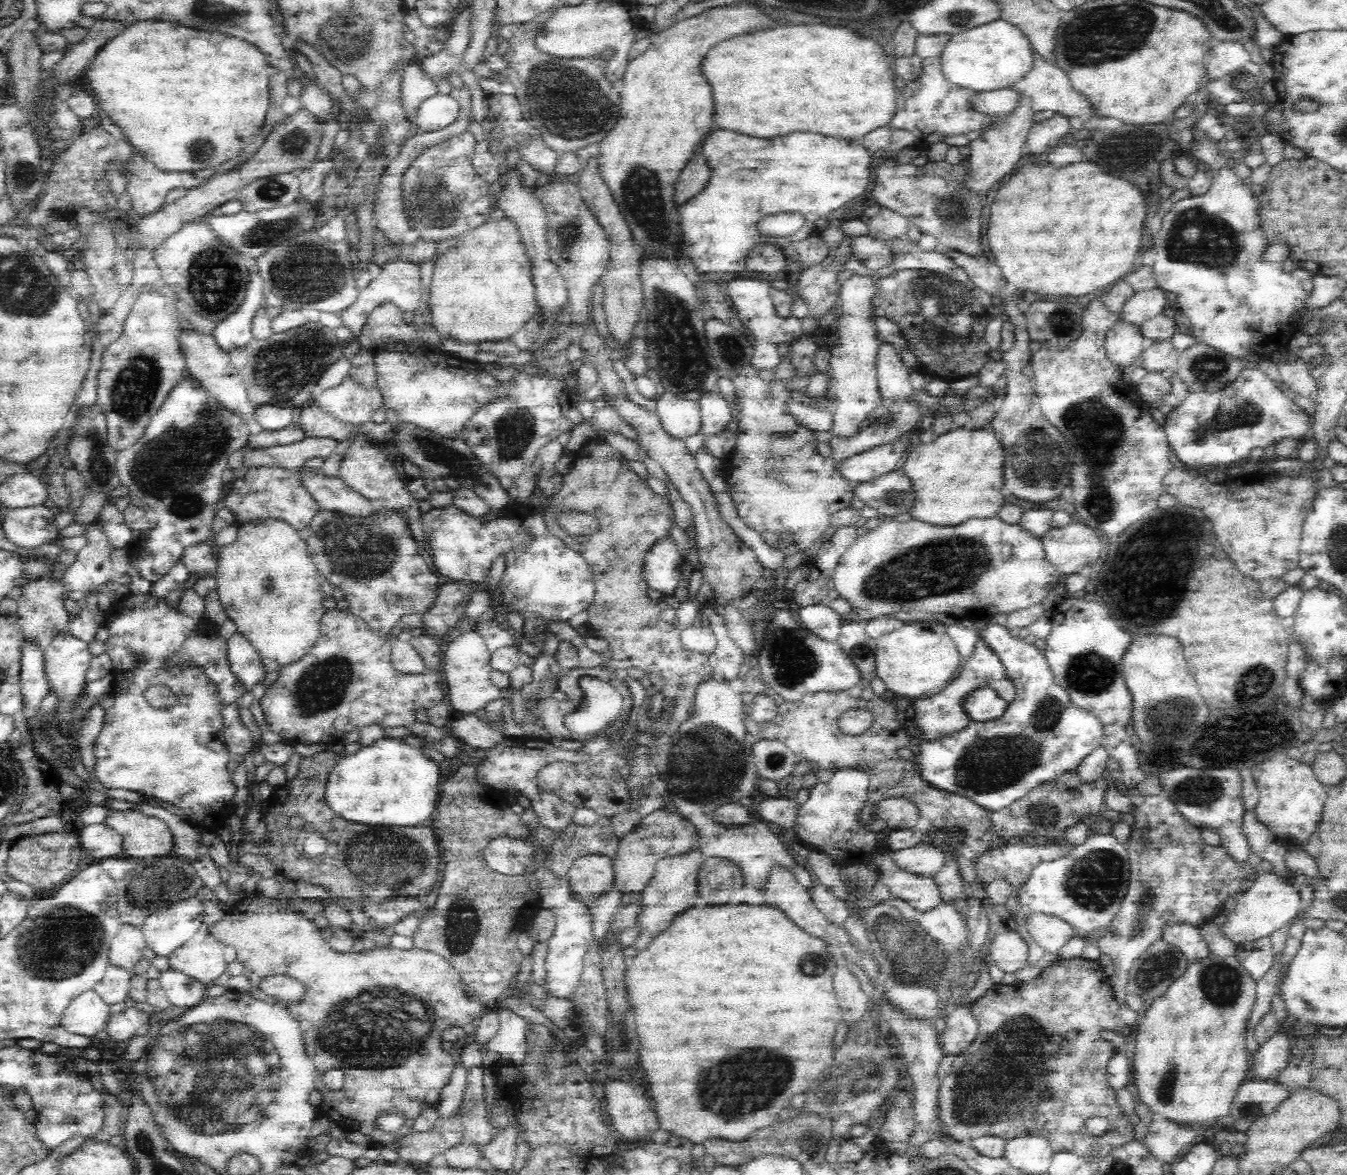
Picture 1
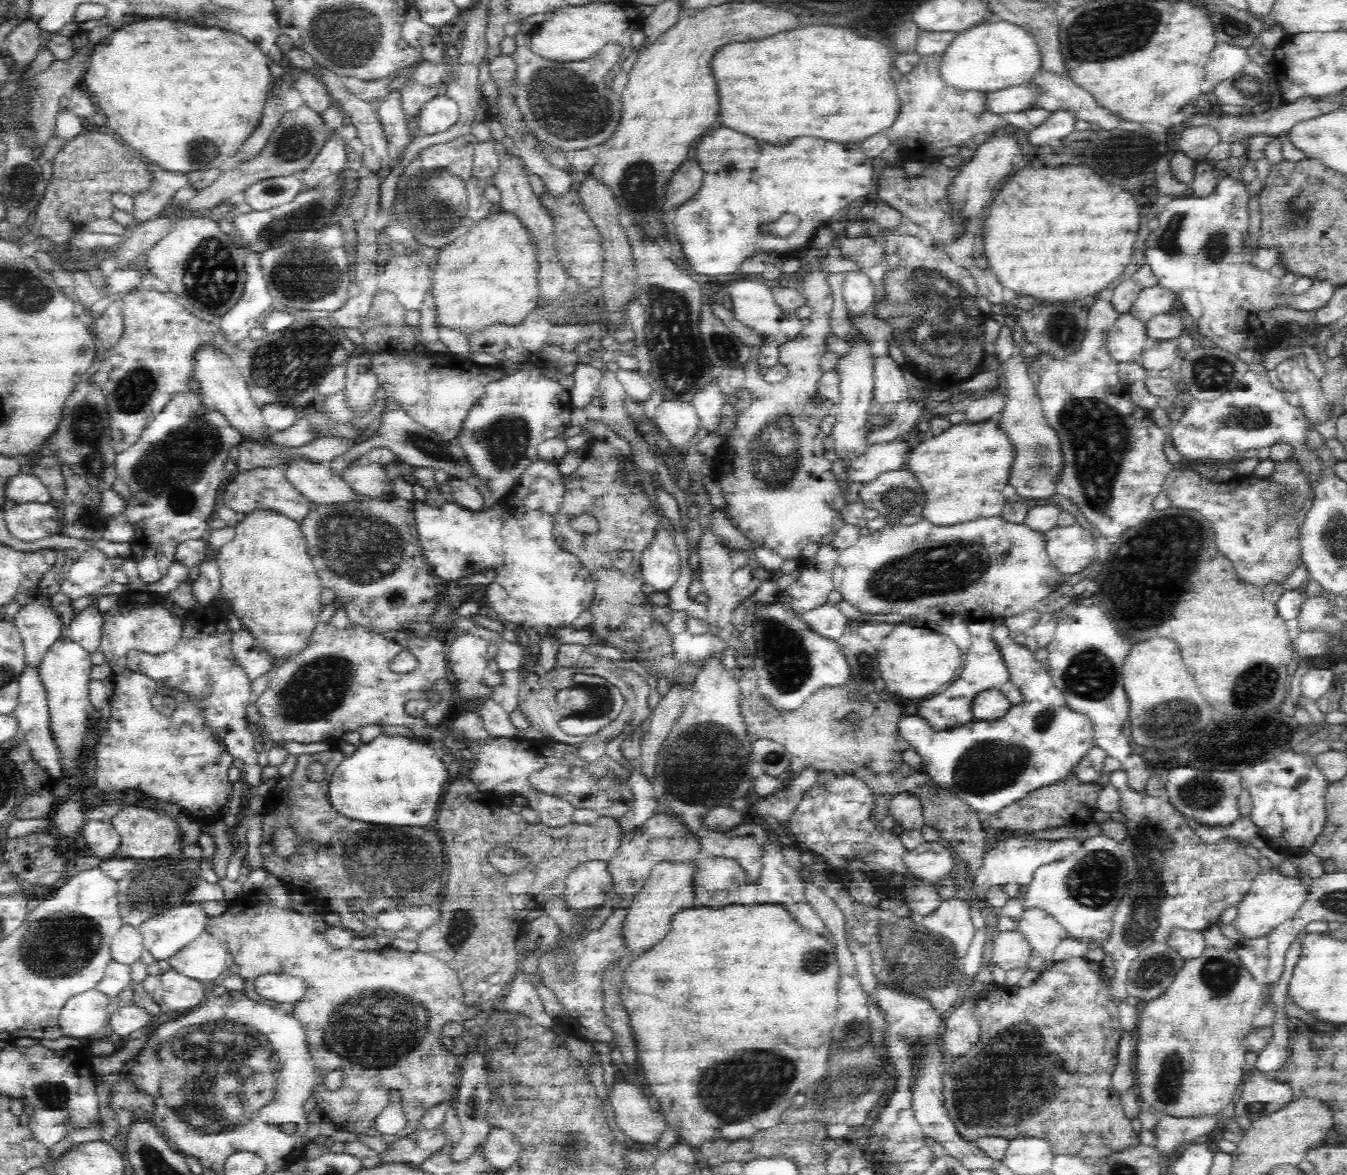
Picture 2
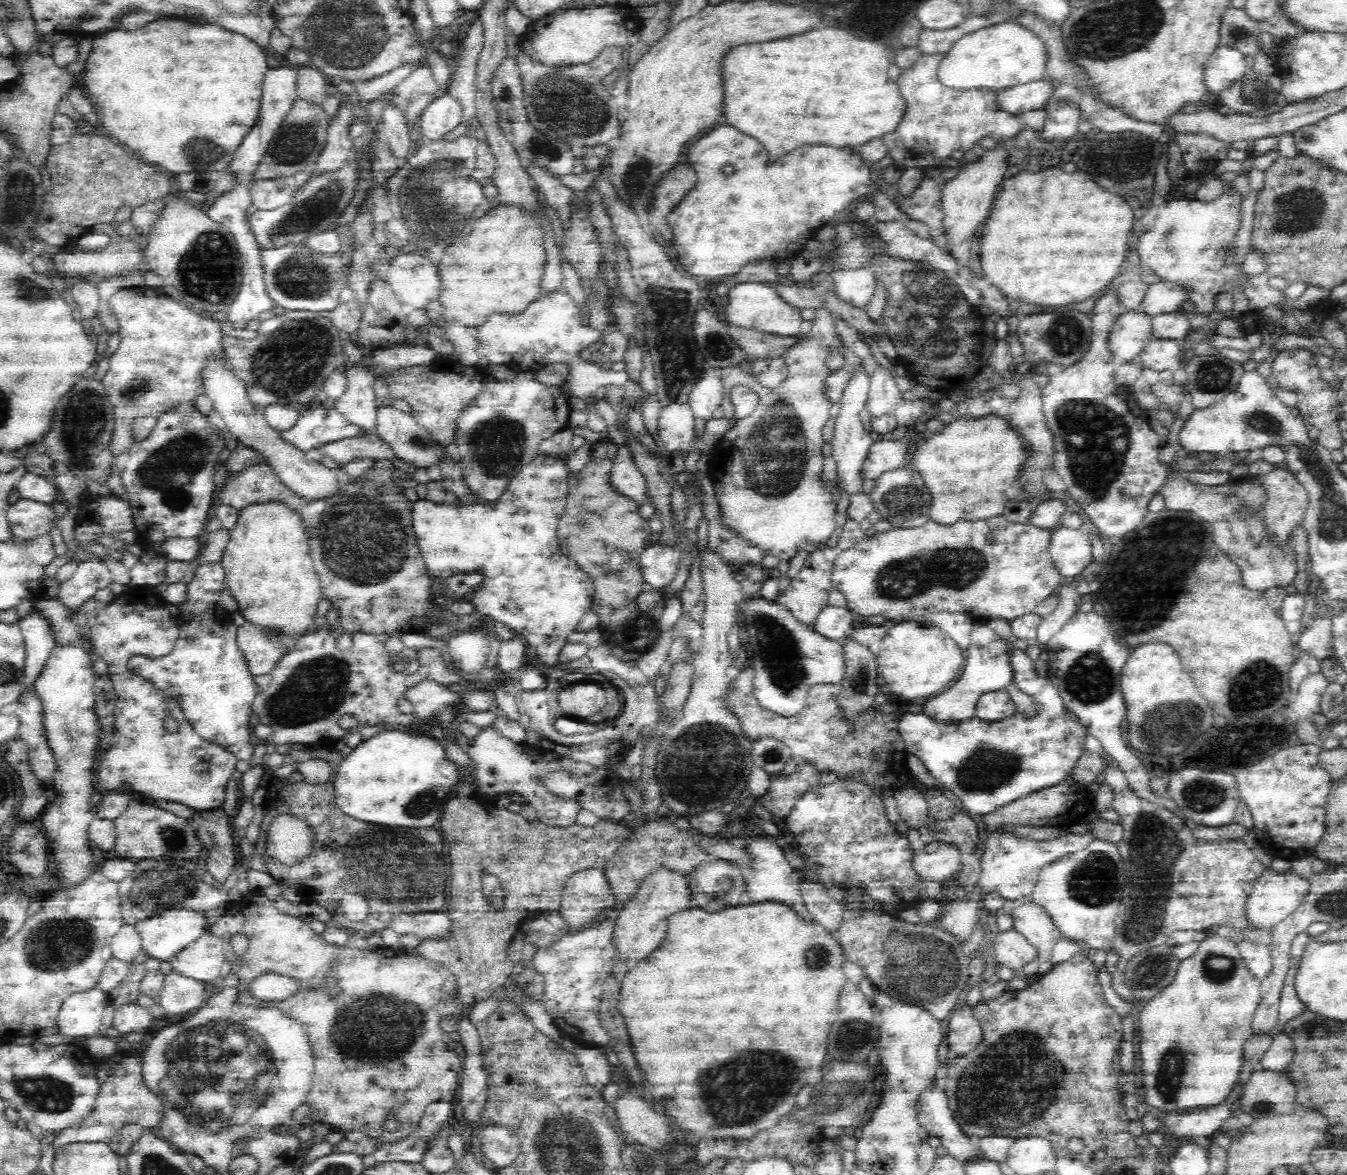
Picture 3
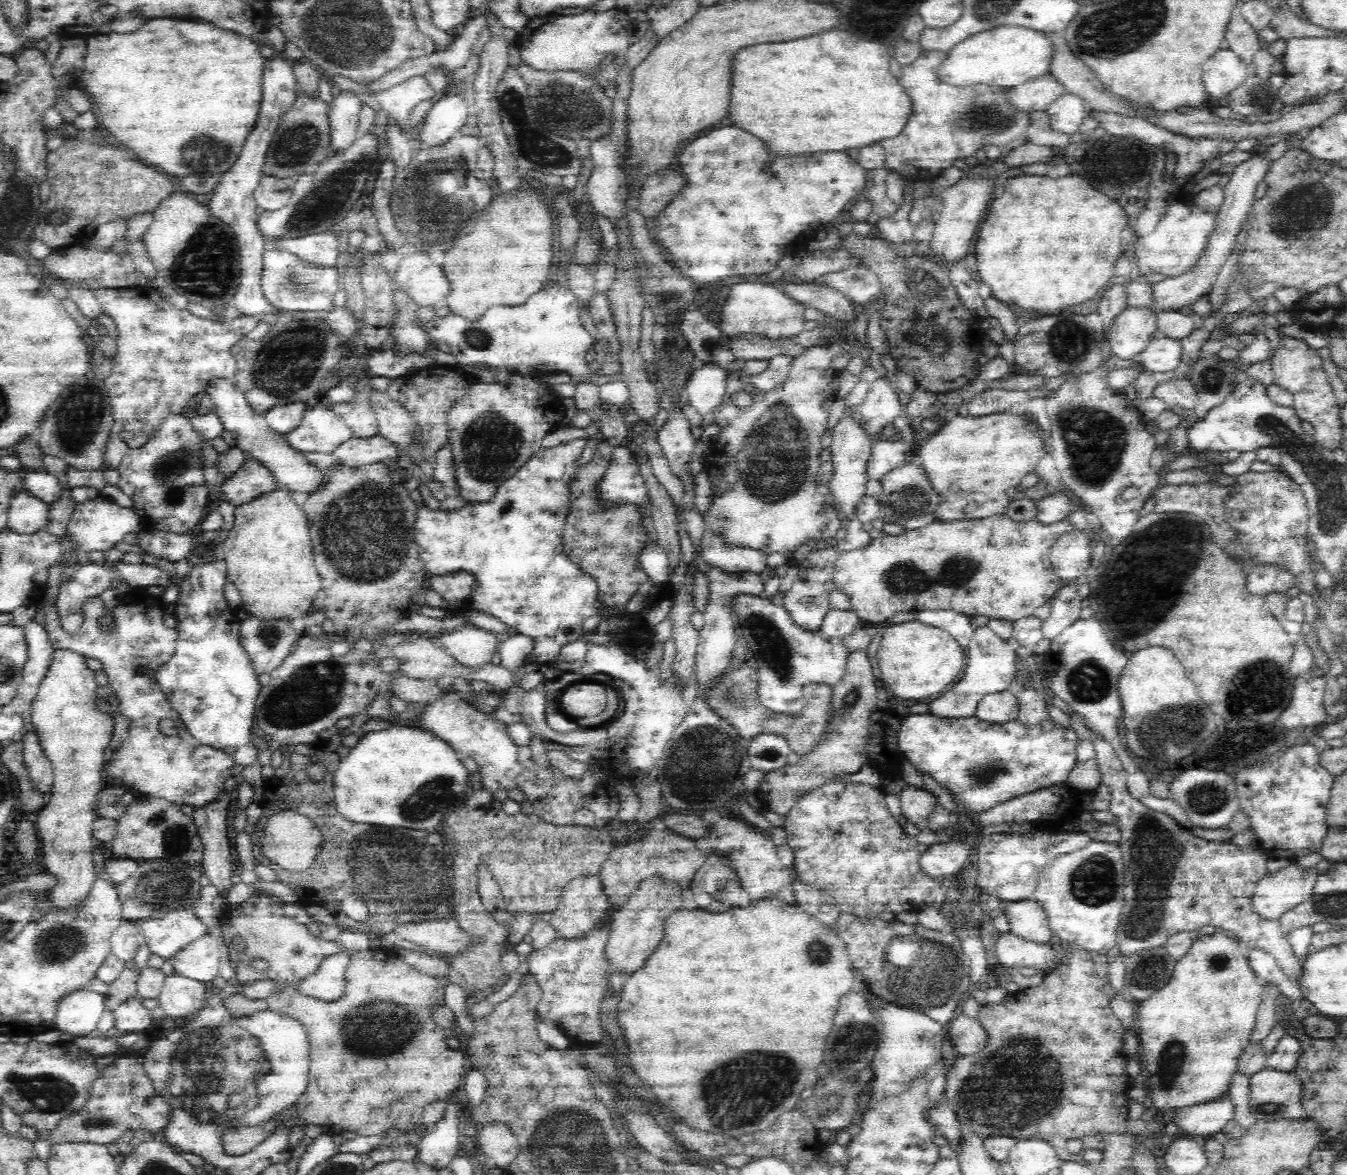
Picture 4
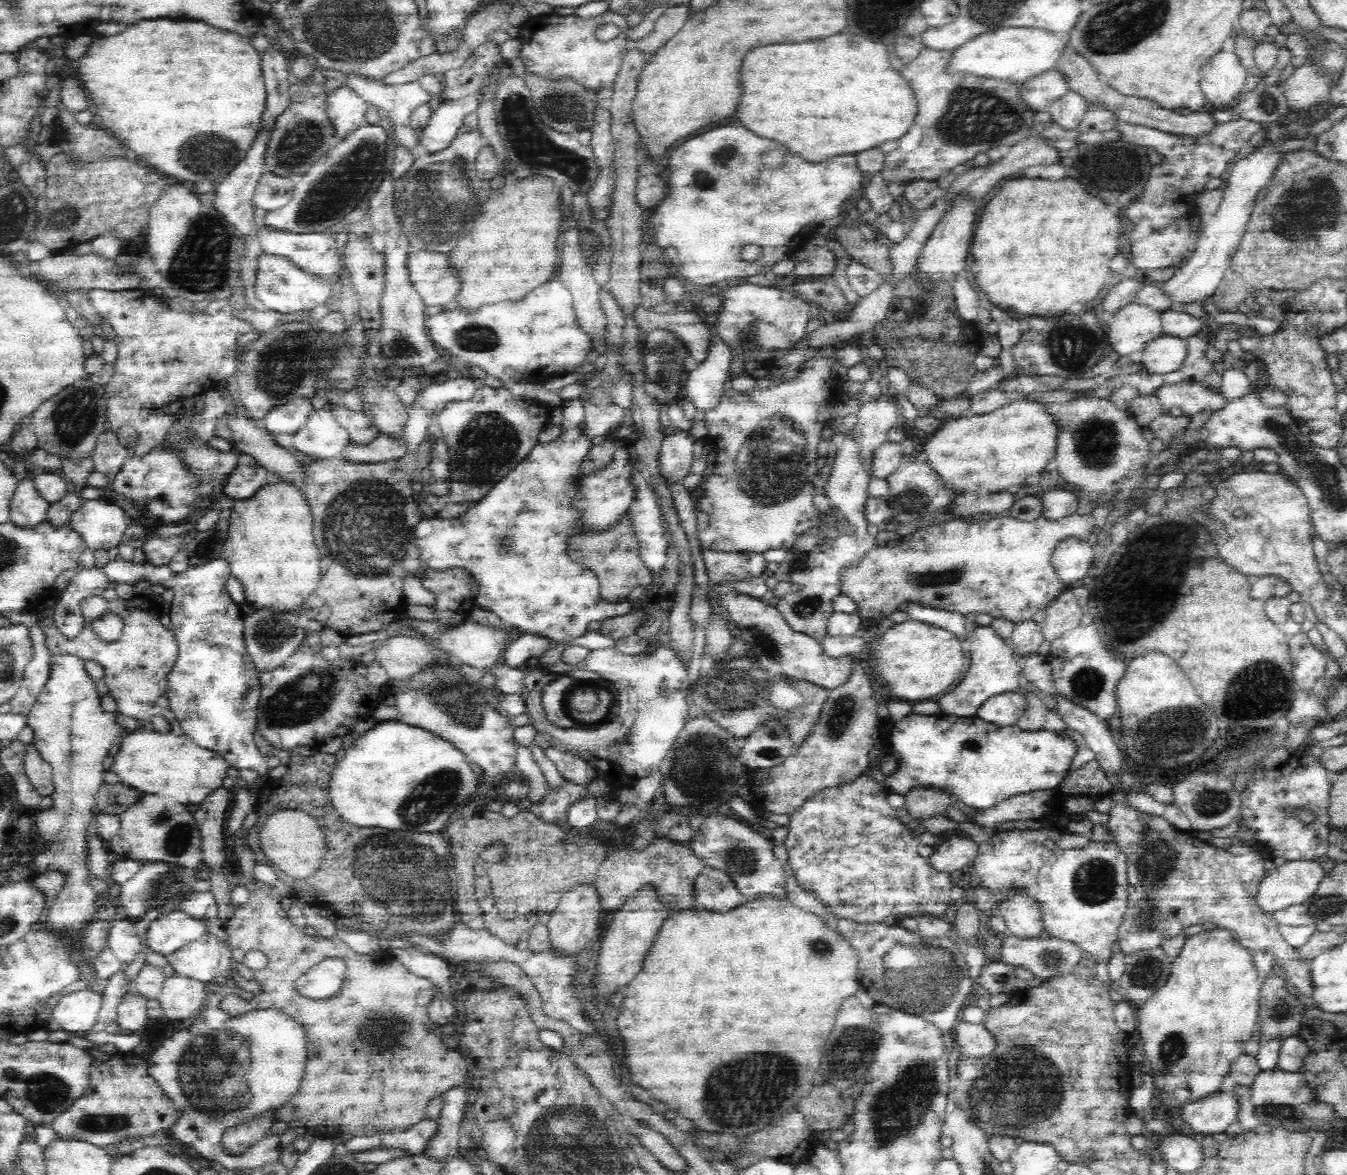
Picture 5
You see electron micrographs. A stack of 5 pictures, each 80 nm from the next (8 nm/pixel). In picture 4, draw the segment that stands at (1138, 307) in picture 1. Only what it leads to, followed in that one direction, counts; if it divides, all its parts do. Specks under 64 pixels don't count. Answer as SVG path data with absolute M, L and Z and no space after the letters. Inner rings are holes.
M1254 153L1250 160L1235 166L1229 182L1223 188L1224 198L1220 206L1220 212L1218 212L1218 224L1216 224L1216 230L1210 236L1206 255L1199 266L1196 267L1196 270L1192 270L1184 276L1164 279L1162 282L1151 285L1151 298L1153 299L1148 307L1152 312L1158 313L1158 310L1160 313L1162 311L1179 311L1182 306L1192 305L1203 296L1210 294L1222 266L1232 254L1238 234L1240 234L1242 222L1248 218L1248 214L1250 215L1250 210L1254 201L1256 201L1255 188L1260 181L1264 181L1263 178L1269 164L1270 162L1266 160L1264 154Z

